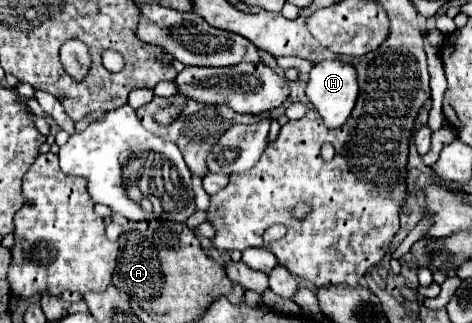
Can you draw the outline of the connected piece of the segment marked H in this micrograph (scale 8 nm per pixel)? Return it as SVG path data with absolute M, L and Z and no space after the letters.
M321 61L321 63L313 65L305 93L307 93L307 99L313 103L313 107L317 109L317 113L321 115L325 127L329 127L329 129L341 127L347 121L347 117L351 115L353 105L359 95L355 67L347 65L343 61Z

